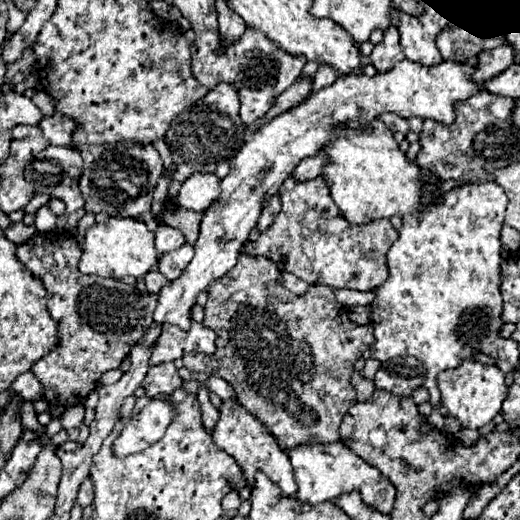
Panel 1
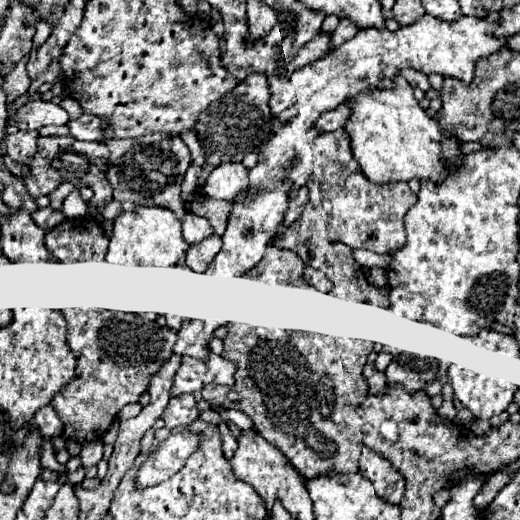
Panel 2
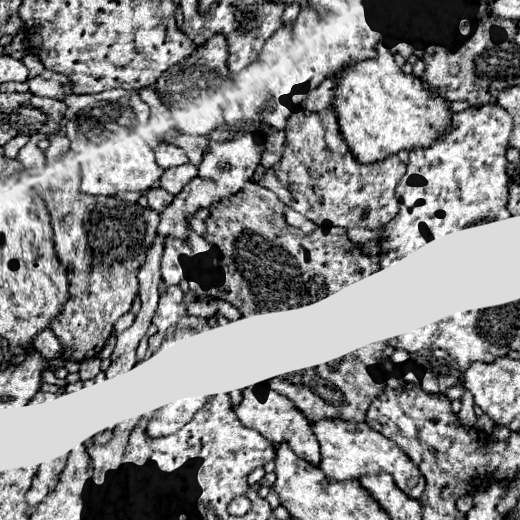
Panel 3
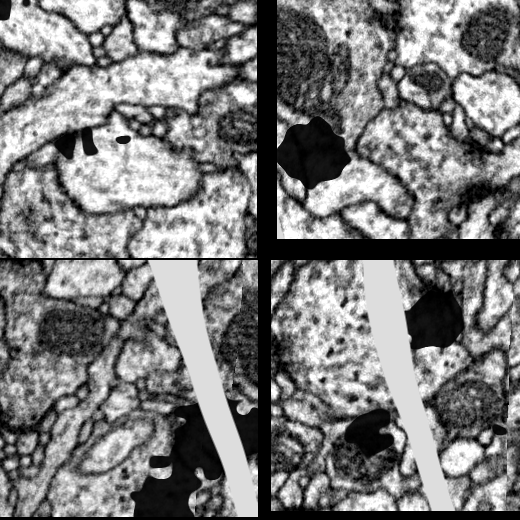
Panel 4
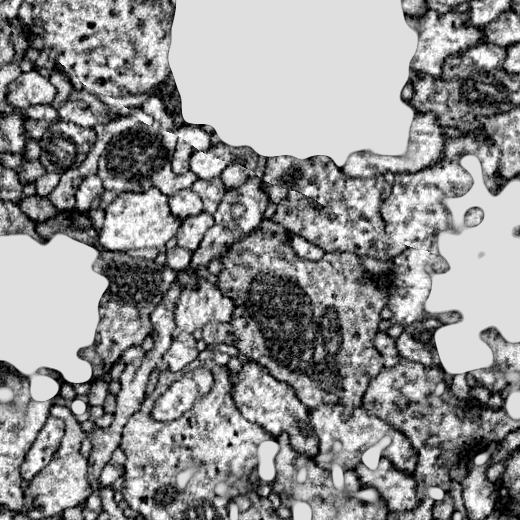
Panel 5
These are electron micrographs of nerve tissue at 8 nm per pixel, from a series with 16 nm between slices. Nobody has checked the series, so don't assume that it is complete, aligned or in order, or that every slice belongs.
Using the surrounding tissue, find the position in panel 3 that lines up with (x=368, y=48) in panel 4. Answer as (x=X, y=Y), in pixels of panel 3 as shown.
(x=347, y=274)

